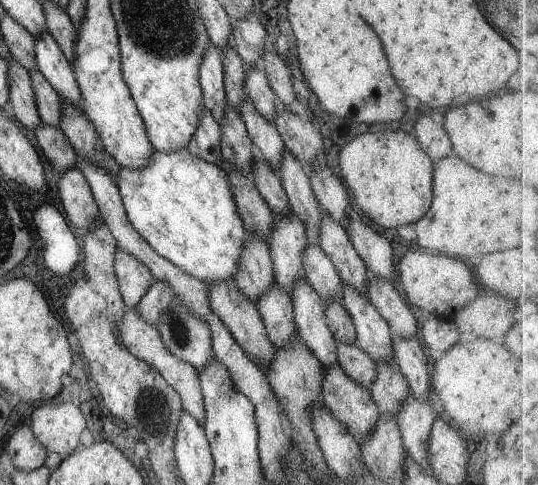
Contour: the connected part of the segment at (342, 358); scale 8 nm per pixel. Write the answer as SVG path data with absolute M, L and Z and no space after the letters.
M337 343L336 352L340 368L354 382L369 389L376 378L376 367L378 364L371 359L361 348L353 343Z

